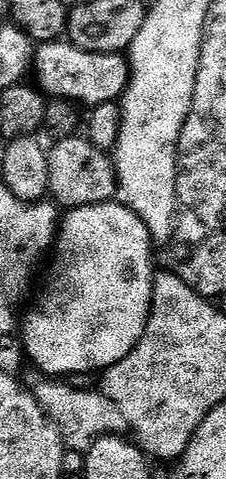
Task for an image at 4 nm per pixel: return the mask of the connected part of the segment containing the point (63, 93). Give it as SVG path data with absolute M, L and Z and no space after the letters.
M69 41L43 42L37 48L32 67L35 72L38 70L37 86L47 96L54 95L50 97L74 105L87 103L90 109L113 103L111 95L119 100L125 95L130 83L130 65L125 54L97 55L91 51L82 51Z

